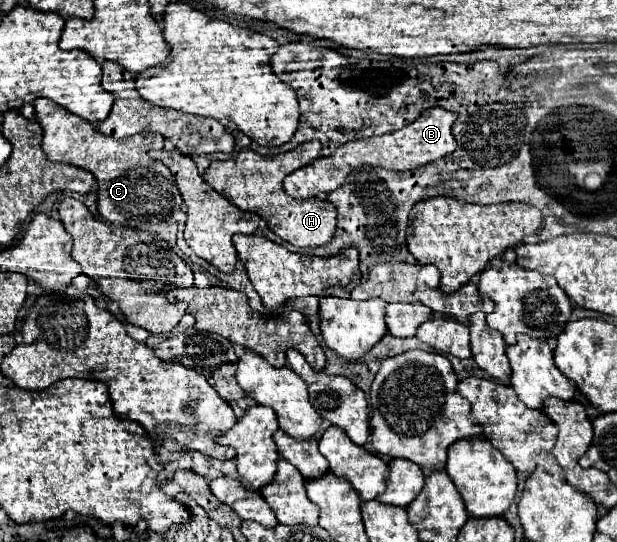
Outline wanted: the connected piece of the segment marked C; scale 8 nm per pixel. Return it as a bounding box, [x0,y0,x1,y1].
[36,98,182,228]

